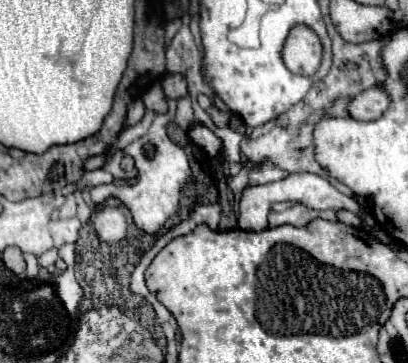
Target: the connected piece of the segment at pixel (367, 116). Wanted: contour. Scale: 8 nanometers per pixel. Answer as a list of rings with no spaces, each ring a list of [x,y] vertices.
[[[375,86],[355,96],[355,100],[349,100],[347,112],[355,120],[377,120],[387,110],[387,104],[389,104],[387,94],[379,86]]]

